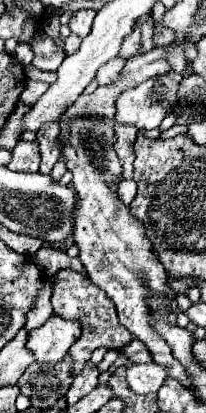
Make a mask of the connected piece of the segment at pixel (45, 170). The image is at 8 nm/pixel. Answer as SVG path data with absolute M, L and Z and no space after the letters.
M58 123L46 125L46 129L40 129L36 133L40 153L42 153L42 163L40 163L40 173L42 175L48 175L52 171L52 167L56 165L56 161L60 159L58 135L60 135L60 125Z

